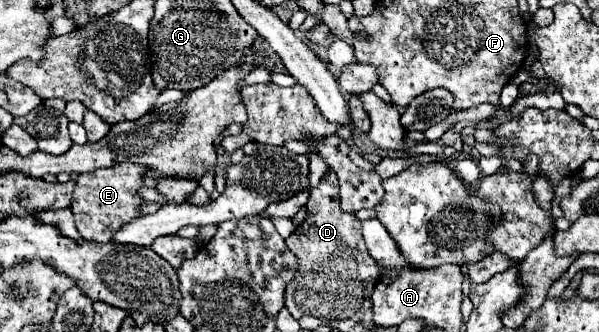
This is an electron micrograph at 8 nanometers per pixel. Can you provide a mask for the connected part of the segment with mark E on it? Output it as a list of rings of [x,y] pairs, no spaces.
[[[118,163],[106,169],[94,169],[90,173],[80,173],[76,177],[76,189],[72,199],[72,213],[76,221],[78,233],[96,243],[108,243],[112,241],[112,235],[116,229],[120,229],[128,219],[134,219],[140,215],[140,203],[142,199],[136,195],[142,187],[146,171],[144,167],[136,167],[134,163]]]

